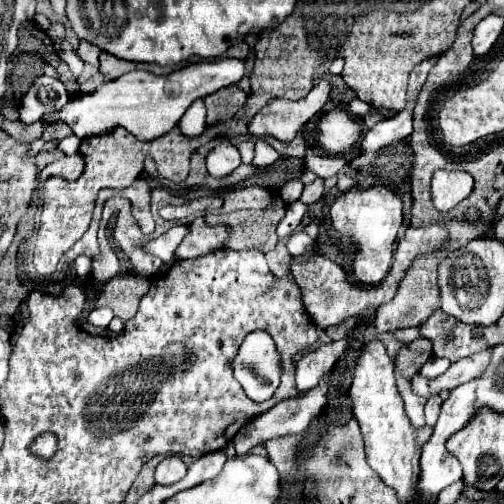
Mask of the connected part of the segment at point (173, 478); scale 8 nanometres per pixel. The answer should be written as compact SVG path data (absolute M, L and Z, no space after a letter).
M170 456L160 462L154 471L154 483L170 485L185 477L188 467L177 456Z

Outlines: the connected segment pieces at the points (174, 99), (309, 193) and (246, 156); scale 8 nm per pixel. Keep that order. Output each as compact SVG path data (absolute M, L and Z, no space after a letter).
M240 59L202 61L202 63L188 65L188 67L180 69L180 71L174 71L174 73L164 75L164 77L152 75L148 71L130 71L130 73L126 73L126 75L114 79L114 81L104 83L94 93L80 93L80 95L72 97L62 109L58 109L54 113L46 113L46 117L42 117L42 121L44 123L66 123L80 139L92 137L92 135L102 135L102 133L112 133L114 129L124 127L128 133L132 133L140 141L154 141L154 139L166 135L172 127L176 127L180 123L182 115L186 113L186 109L196 99L202 99L202 97L206 97L206 95L210 95L210 93L214 93L214 91L218 91L222 87L238 83L244 77L244 73L246 73L244 61L240 61Z
M318 177L314 183L310 183L310 185L306 185L306 187L304 187L300 201L302 201L302 203L306 203L306 205L310 205L310 203L318 201L322 195L324 195L324 179L320 179L320 177Z
M242 141L238 143L242 164L251 164L254 156L254 143L252 141Z

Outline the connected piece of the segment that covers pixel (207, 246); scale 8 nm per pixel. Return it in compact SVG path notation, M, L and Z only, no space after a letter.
M196 217L190 223L190 231L184 237L184 241L178 247L178 257L180 259L194 259L204 253L212 253L224 247L224 241L228 237L228 227L226 225L216 225L210 227L204 217Z

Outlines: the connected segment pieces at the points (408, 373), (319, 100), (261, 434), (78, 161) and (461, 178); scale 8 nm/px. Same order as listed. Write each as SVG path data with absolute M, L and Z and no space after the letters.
M418 339L418 341L410 343L408 347L404 347L396 355L396 369L406 379L412 379L422 369L422 365L430 359L430 355L432 355L432 341L430 339Z
M320 81L304 99L270 99L250 121L252 135L270 135L282 143L290 143L296 133L326 105L330 93L328 81Z
M328 375L326 379L314 387L312 391L308 391L306 395L300 395L298 399L286 399L278 405L274 405L270 411L258 415L250 425L248 425L248 433L244 437L234 437L234 449L236 449L236 455L242 456L246 453L250 453L256 445L262 445L264 441L268 439L276 439L276 437L284 437L284 435L298 435L302 433L308 423L322 411L322 407L326 405L326 387L328 387Z
M70 155L70 157L62 157L62 159L49 164L40 173L64 175L66 180L74 181L82 175L82 169L84 169L82 155Z
M436 171L432 181L432 203L438 211L450 211L472 193L474 179L466 171Z

